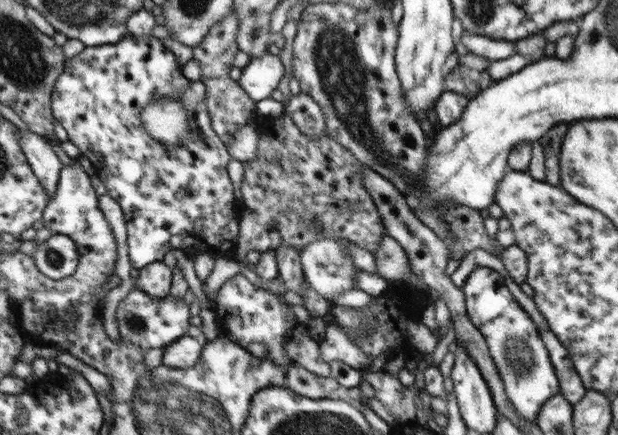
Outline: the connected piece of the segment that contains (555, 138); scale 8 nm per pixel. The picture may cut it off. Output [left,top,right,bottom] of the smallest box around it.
[541,122,569,188]

